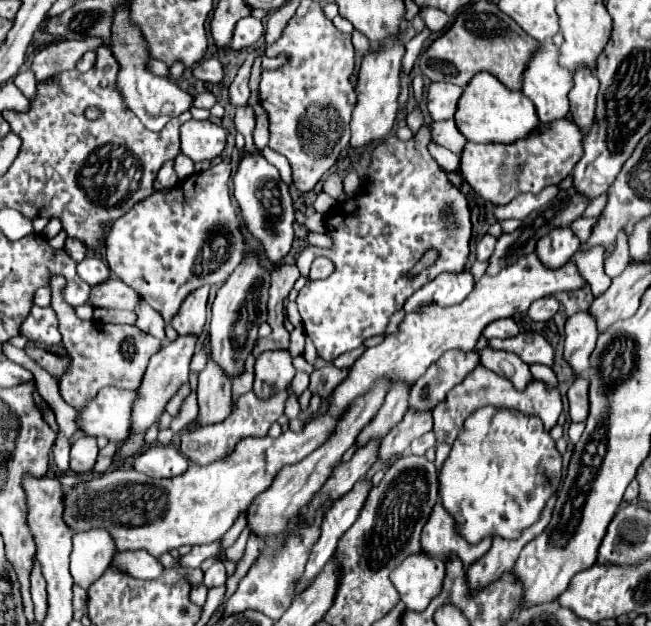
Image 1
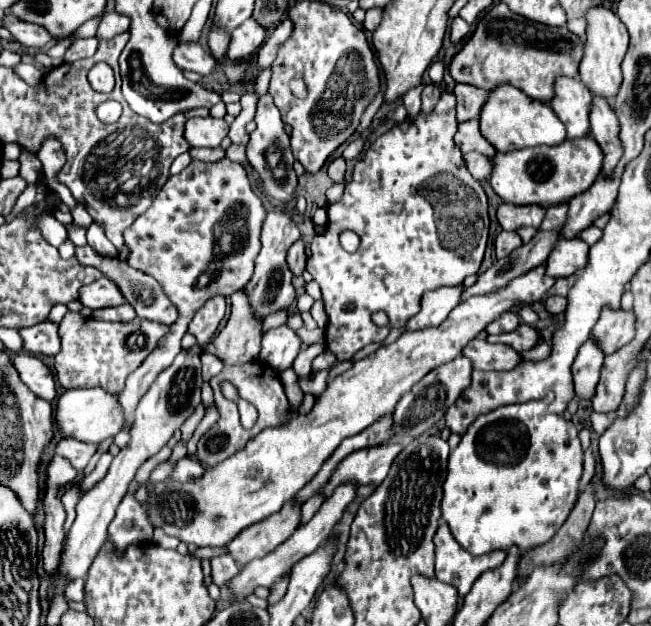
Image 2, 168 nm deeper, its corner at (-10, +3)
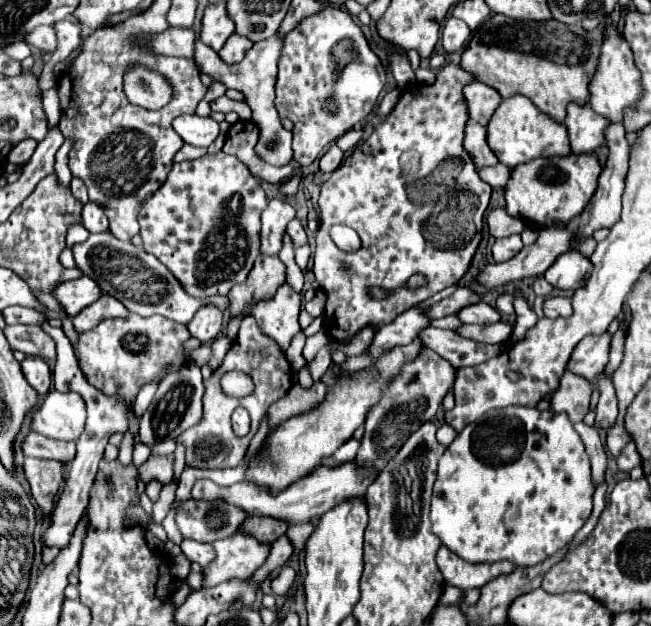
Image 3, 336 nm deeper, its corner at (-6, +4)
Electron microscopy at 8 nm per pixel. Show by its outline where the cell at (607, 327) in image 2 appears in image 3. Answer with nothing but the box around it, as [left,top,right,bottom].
[566,332,610,382]

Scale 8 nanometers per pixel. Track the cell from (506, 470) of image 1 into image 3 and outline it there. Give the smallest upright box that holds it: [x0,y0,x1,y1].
[430,406,596,566]

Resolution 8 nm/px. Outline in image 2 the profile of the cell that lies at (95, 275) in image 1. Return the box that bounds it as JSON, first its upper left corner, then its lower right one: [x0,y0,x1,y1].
[86,223,118,259]

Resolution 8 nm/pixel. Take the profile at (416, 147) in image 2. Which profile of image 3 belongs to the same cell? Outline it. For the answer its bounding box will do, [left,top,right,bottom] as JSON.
[314,62,492,342]

